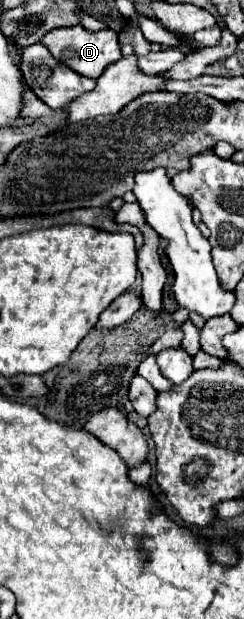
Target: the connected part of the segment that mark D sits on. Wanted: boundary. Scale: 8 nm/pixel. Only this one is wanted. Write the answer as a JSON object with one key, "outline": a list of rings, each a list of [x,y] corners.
{"outline":[[[70,26],[70,28],[56,28],[50,30],[40,42],[48,46],[52,56],[60,62],[64,62],[68,68],[74,72],[88,76],[88,78],[100,78],[104,68],[116,60],[122,58],[120,54],[120,44],[118,44],[118,34],[114,30],[100,30],[100,32],[90,32],[84,26]]]}

